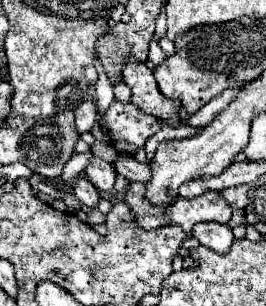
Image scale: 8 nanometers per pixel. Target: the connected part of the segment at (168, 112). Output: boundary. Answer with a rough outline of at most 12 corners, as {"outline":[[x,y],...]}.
{"outline":[[129,55],[123,79],[143,113],[173,127],[179,99],[163,97],[153,71]]}

